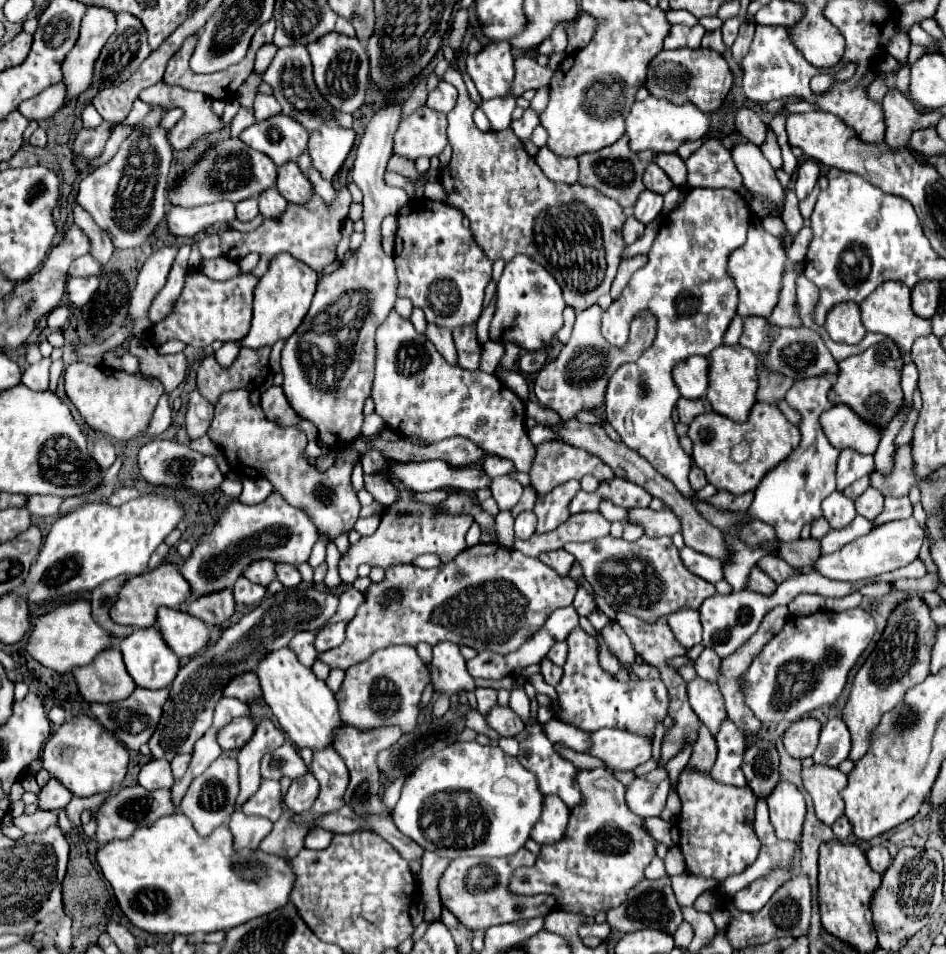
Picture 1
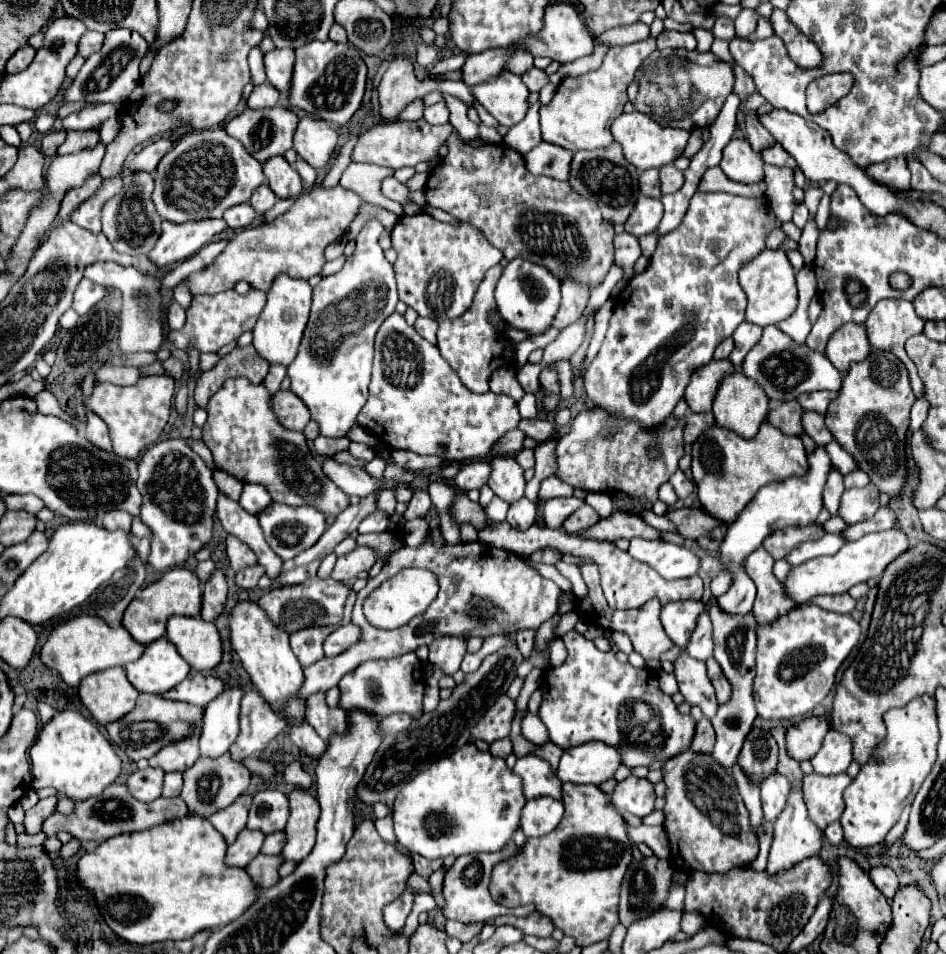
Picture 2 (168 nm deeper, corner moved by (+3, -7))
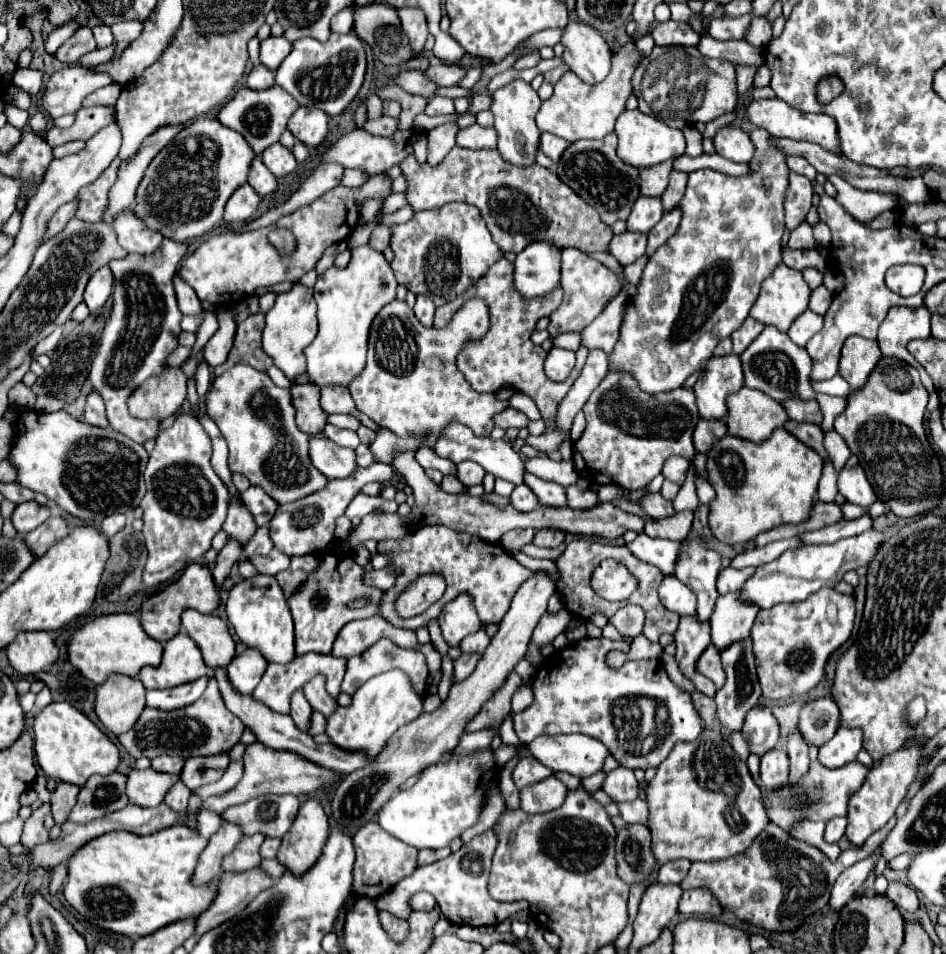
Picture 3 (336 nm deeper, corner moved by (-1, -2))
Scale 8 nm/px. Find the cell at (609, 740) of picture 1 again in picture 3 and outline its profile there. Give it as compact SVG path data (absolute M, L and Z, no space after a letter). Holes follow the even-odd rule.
M569 734L569 736L541 736L527 744L529 754L533 754L541 764L551 768L553 772L569 772L577 778L587 778L593 772L599 772L603 766L603 760L609 756L609 750L589 736L581 734Z

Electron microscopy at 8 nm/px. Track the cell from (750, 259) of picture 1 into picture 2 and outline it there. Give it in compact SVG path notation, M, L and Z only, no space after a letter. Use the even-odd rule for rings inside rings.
M765 249L753 261L747 261L739 269L739 285L747 293L747 313L745 321L755 323L759 327L777 325L787 319L797 307L797 287L795 287L795 271L781 249Z

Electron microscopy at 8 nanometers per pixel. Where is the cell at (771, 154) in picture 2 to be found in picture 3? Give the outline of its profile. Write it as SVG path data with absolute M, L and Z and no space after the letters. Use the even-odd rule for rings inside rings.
M789 156L789 158L787 158L787 166L789 166L793 172L797 172L797 174L809 178L809 180L815 180L815 174L817 174L817 172L813 170L813 166L811 166L805 158L801 158L801 156Z

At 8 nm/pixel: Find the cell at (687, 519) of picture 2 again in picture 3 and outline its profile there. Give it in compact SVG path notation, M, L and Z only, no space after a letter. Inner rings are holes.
M647 492L641 500L639 500L639 506L647 512L647 516L651 518L663 518L663 516L671 516L675 514L673 510L673 504L669 500L665 500L659 492Z

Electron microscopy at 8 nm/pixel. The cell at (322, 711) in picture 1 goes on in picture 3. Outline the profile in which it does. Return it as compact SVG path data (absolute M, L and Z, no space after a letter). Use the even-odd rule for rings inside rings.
M257 574L235 584L227 600L227 618L235 628L235 634L251 648L257 648L267 662L287 664L295 658L295 640L293 640L293 618L287 606L287 598L281 592L275 576Z

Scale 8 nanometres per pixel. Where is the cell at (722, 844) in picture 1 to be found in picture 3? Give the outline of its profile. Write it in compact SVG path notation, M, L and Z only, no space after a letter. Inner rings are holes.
M703 728L701 736L693 742L681 742L675 744L673 752L665 758L665 762L659 764L655 778L647 784L647 806L649 806L649 830L653 834L653 856L657 860L656 867L647 882L633 884L630 887L628 898L629 924L632 924L637 914L637 906L648 884L657 880L657 872L665 862L687 858L691 862L695 860L723 860L729 856L735 856L749 848L749 844L763 832L763 828L769 824L769 818L765 814L765 806L761 800L761 790L755 784L753 776L749 774L749 768L739 756L733 752L731 742L725 740L717 730Z

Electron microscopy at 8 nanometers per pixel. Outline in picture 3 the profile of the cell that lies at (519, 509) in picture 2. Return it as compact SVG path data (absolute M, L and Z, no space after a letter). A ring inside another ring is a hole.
M527 484L515 486L509 500L519 512L529 512L529 510L533 510L537 506L537 496L533 496L533 492L531 492L531 488Z

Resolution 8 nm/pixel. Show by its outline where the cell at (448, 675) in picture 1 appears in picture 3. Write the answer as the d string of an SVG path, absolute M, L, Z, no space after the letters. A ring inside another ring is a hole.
M461 594L453 598L451 604L445 604L439 616L439 624L441 624L447 644L459 646L459 642L465 636L477 632L477 628L481 626L481 620L473 606L473 598L469 594Z

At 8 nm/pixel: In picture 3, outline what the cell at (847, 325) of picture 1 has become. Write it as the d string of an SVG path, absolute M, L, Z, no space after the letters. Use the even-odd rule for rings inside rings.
M851 336L845 340L839 360L839 374L849 382L853 390L865 386L869 372L877 366L881 358L881 350L875 340L867 340L861 336Z

